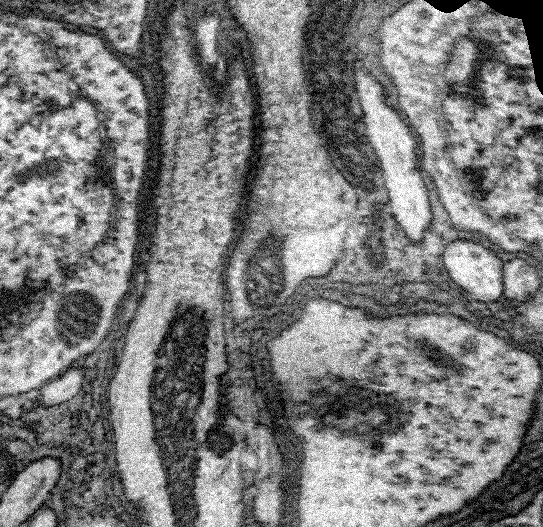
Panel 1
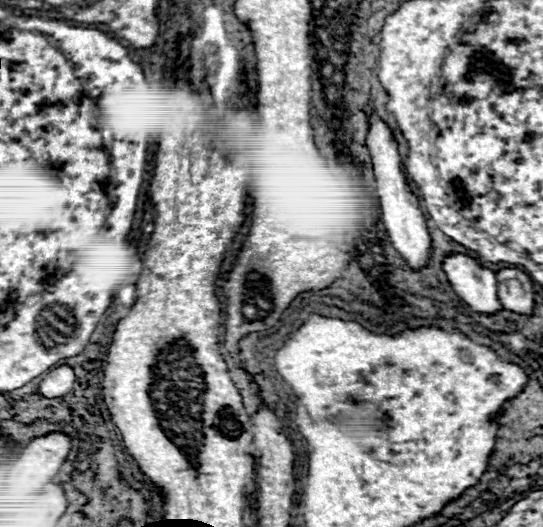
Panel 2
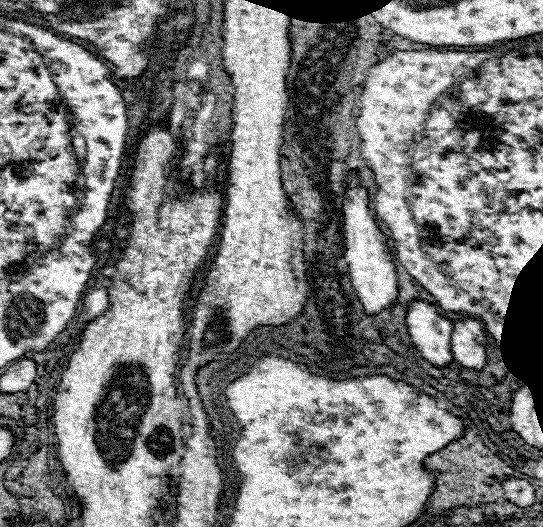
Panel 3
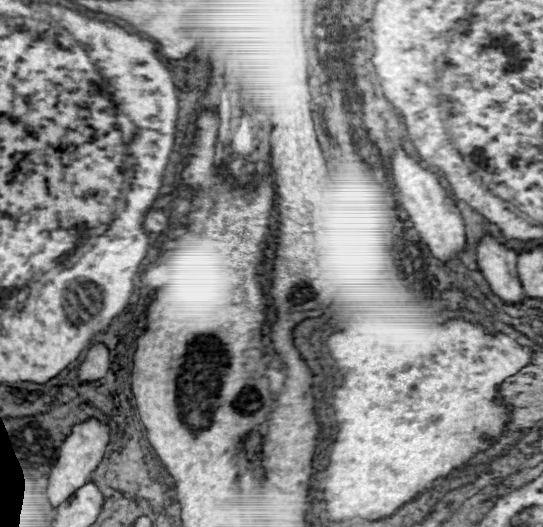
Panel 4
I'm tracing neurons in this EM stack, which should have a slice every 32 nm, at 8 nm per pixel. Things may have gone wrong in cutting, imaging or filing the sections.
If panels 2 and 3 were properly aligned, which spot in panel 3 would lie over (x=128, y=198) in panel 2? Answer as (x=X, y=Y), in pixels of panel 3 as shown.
(x=98, y=203)

